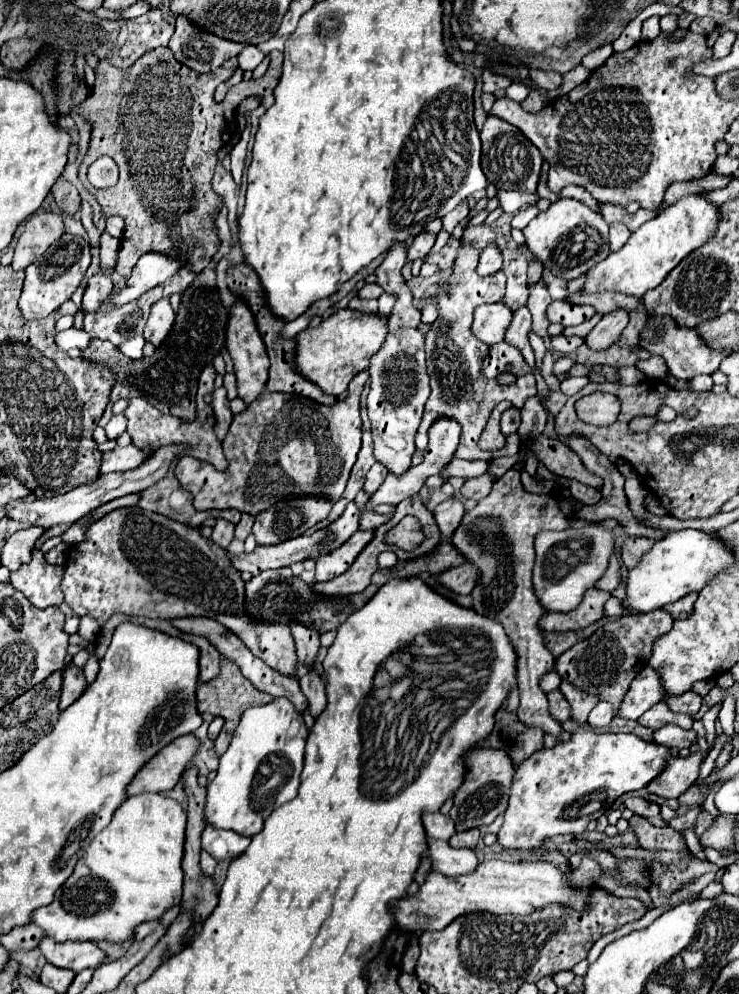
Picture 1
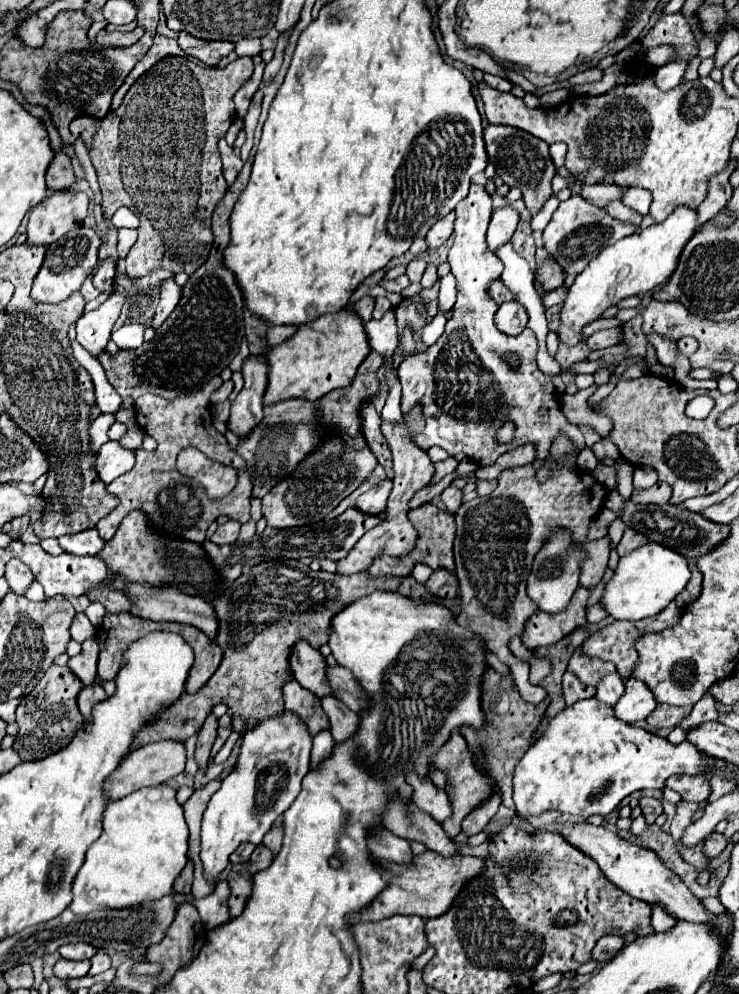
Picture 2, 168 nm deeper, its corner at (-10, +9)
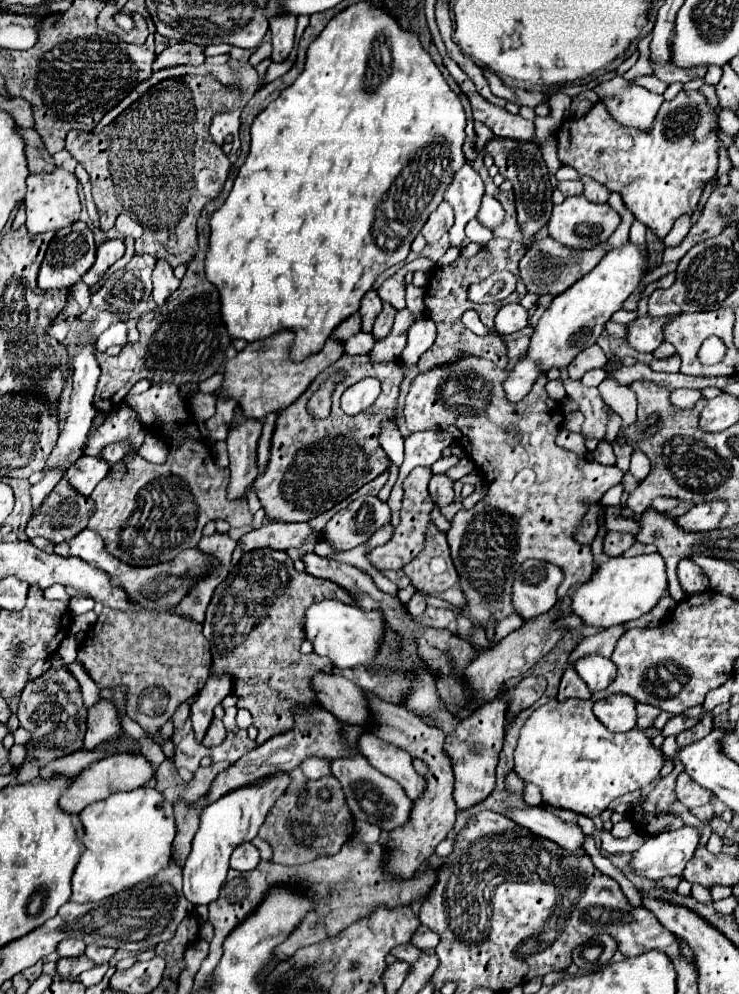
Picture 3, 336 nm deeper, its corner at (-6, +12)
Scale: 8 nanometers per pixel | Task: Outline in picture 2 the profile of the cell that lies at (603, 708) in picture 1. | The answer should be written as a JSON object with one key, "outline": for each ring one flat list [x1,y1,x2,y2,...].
{"outline":[[615,671,615,673,609,673,605,675,599,683,597,683,597,699,607,703,607,705,615,705,615,701,619,701,619,697,623,695,623,679,621,675]]}

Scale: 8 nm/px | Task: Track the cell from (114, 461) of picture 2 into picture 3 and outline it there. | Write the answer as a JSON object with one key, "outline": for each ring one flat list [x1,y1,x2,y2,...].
{"outline":[[81,456,69,470,67,470,67,478,71,482,71,486,89,496,95,486,109,474,111,466,105,458,101,456]]}

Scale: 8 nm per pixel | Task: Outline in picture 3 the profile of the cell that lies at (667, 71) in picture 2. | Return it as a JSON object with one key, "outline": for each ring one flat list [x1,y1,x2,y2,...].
{"outline":[[615,76,609,82,597,84,597,88,601,102,617,122,641,130,651,128,651,122,663,102,663,96,653,94,643,86,629,84,623,76]]}

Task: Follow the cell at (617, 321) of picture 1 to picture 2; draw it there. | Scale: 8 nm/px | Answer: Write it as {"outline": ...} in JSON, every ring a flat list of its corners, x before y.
{"outline":[[619,327,617,329,607,329,607,331,597,331,587,339,587,347,591,351,601,351,601,349,607,349,611,345,617,345,617,343,621,343,621,339,619,339,621,333,623,331]]}

